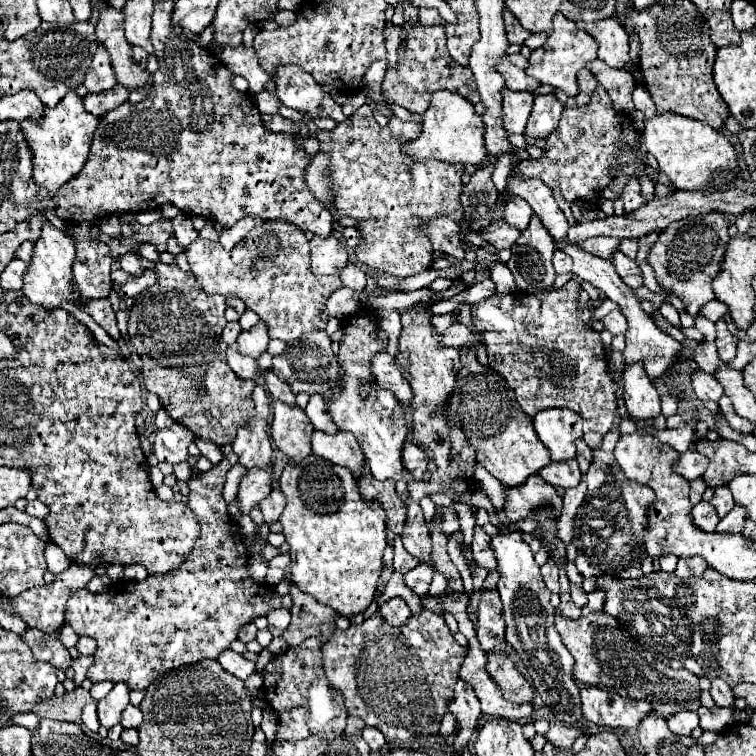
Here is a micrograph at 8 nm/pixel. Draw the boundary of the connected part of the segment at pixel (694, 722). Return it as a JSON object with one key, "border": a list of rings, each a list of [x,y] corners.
{"border":[[[679,712],[667,718],[669,728],[673,734],[681,734],[681,736],[691,736],[691,732],[699,726],[699,716],[697,712]]]}

